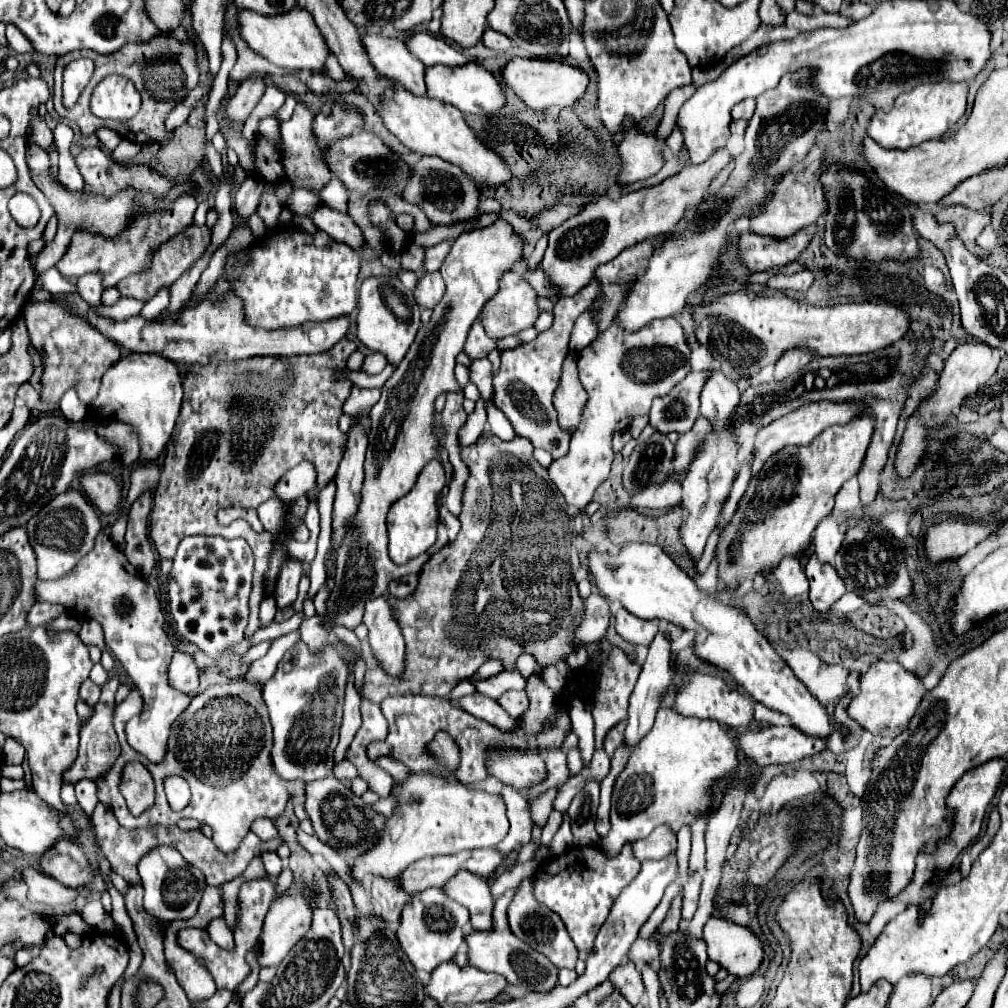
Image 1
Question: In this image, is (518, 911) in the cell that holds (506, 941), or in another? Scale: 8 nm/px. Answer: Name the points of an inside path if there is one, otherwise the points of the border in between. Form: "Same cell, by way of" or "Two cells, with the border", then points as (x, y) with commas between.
Two cells, with the border (519, 886), (518, 893), (511, 901), (507, 911), (509, 927), (513, 935), (516, 935), (521, 941), (528, 943), (536, 952), (548, 957), (555, 967)

